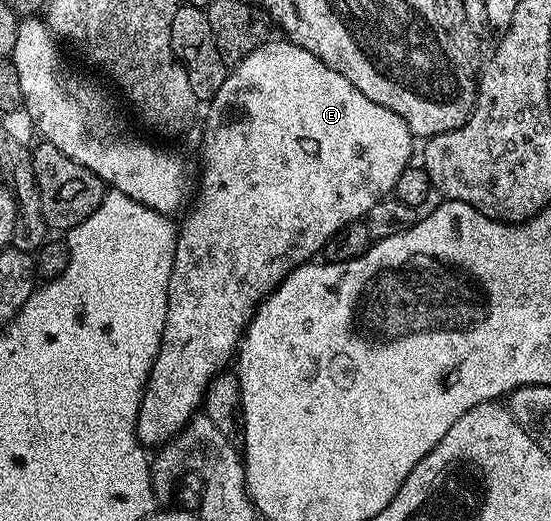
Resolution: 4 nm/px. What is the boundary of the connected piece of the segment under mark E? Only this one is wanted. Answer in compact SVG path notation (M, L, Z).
M270 40L264 42L255 52L251 52L242 60L236 63L226 73L223 80L223 88L215 92L215 96L207 103L209 115L205 118L205 143L201 146L201 170L199 166L199 185L195 190L195 197L188 207L189 215L185 223L180 223L177 232L177 247L173 257L173 267L169 277L169 295L167 296L167 320L163 328L163 336L159 344L159 352L155 356L153 372L150 374L145 391L141 397L141 407L137 417L137 440L142 447L157 446L161 438L176 439L176 436L189 419L202 409L205 400L205 390L212 381L214 375L222 368L228 367L234 361L237 347L246 326L253 318L257 307L265 301L266 296L277 287L285 277L297 266L303 266L314 256L320 255L325 249L327 240L339 232L347 224L364 219L367 211L376 204L380 198L393 194L395 184L399 176L411 164L409 158L413 154L414 135L408 132L397 134L399 120L391 108L383 108L383 104L375 104L375 100L367 100L347 76L335 72L327 64L319 60L307 48L295 45L288 40Z

